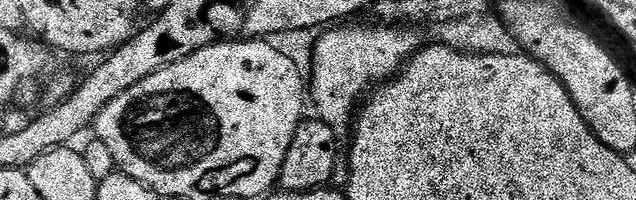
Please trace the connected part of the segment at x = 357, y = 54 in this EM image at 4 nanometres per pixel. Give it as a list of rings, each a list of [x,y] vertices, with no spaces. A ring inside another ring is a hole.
[[[379,23],[371,24],[352,25],[349,29],[340,29],[344,27],[325,28],[319,34],[313,47],[313,61],[310,72],[310,105],[311,108],[312,105],[316,108],[315,116],[326,122],[337,135],[344,135],[347,129],[349,132],[354,121],[354,114],[357,112],[365,94],[373,87],[395,77],[418,49],[416,37],[411,33],[411,28]]]

